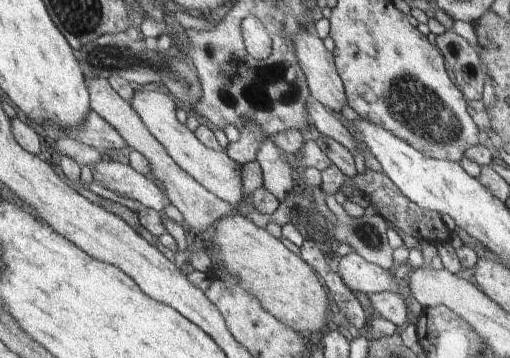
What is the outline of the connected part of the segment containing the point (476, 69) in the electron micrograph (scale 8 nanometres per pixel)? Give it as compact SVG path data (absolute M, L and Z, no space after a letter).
M453 30L444 31L435 39L435 46L438 46L446 58L446 66L448 70L452 70L463 96L468 100L482 99L486 72L476 48Z

